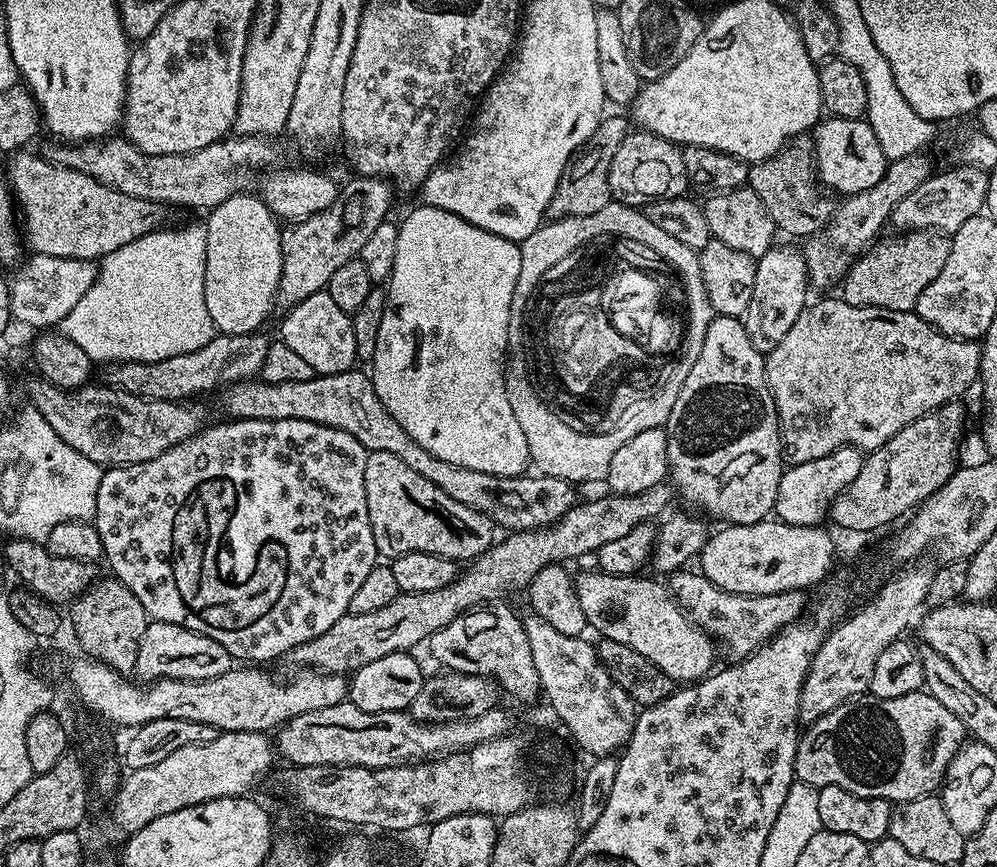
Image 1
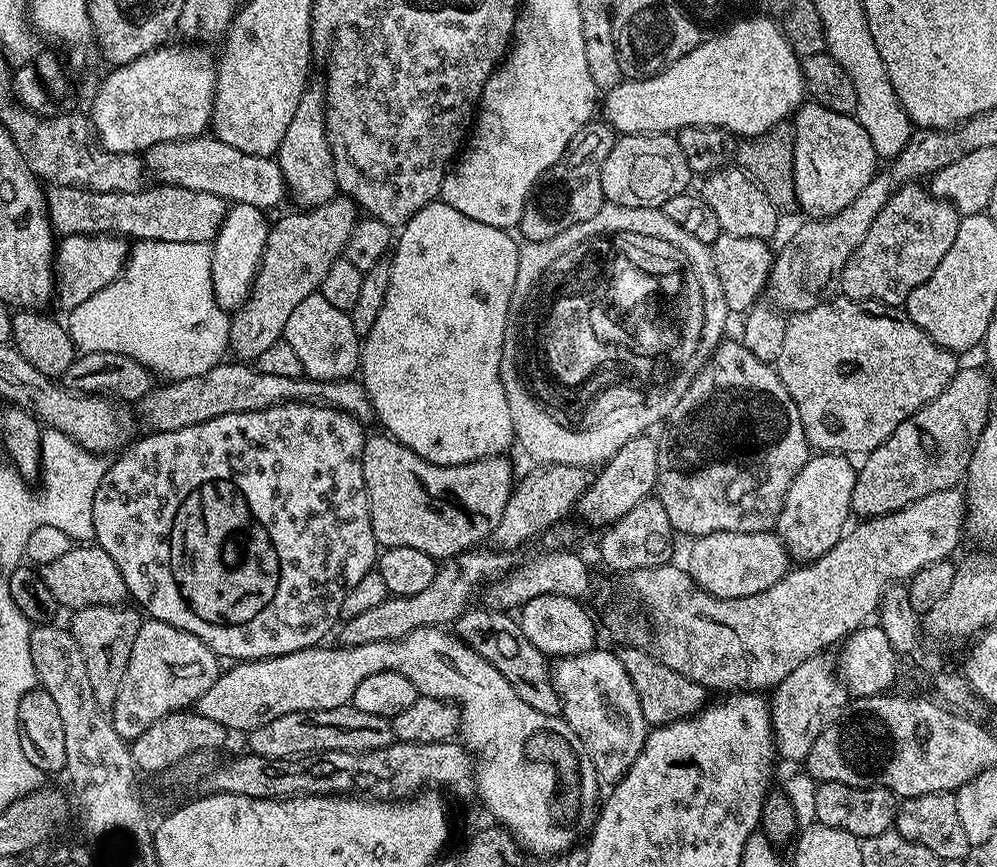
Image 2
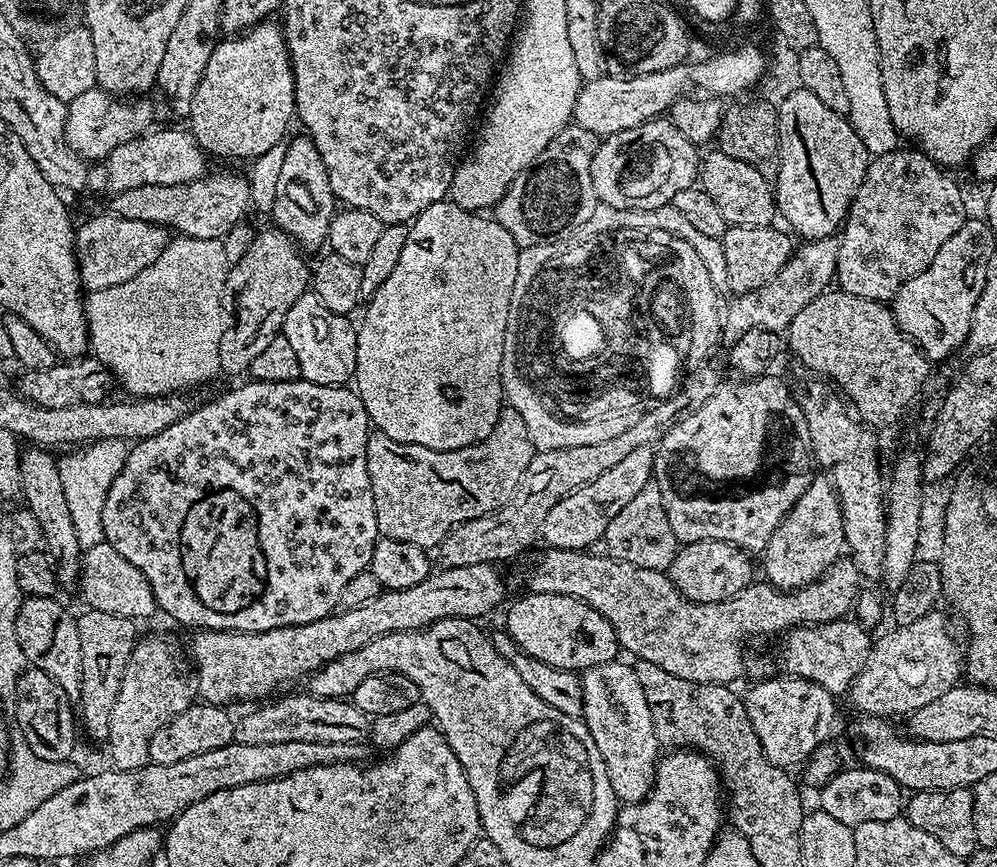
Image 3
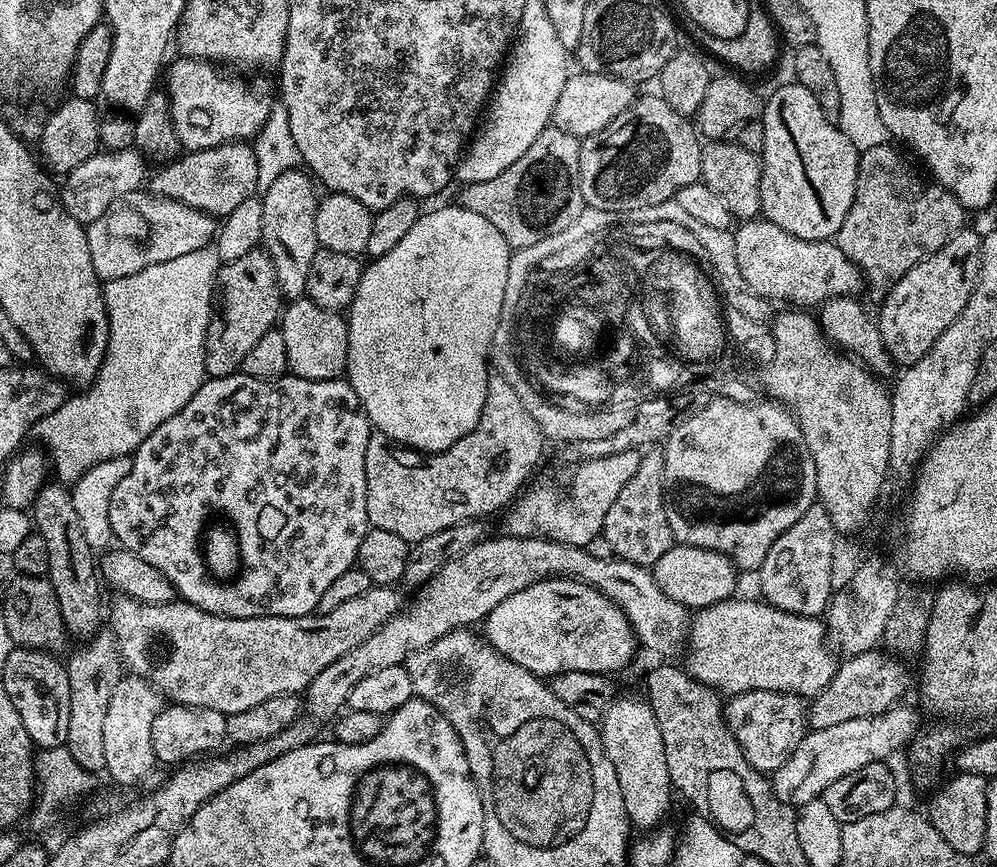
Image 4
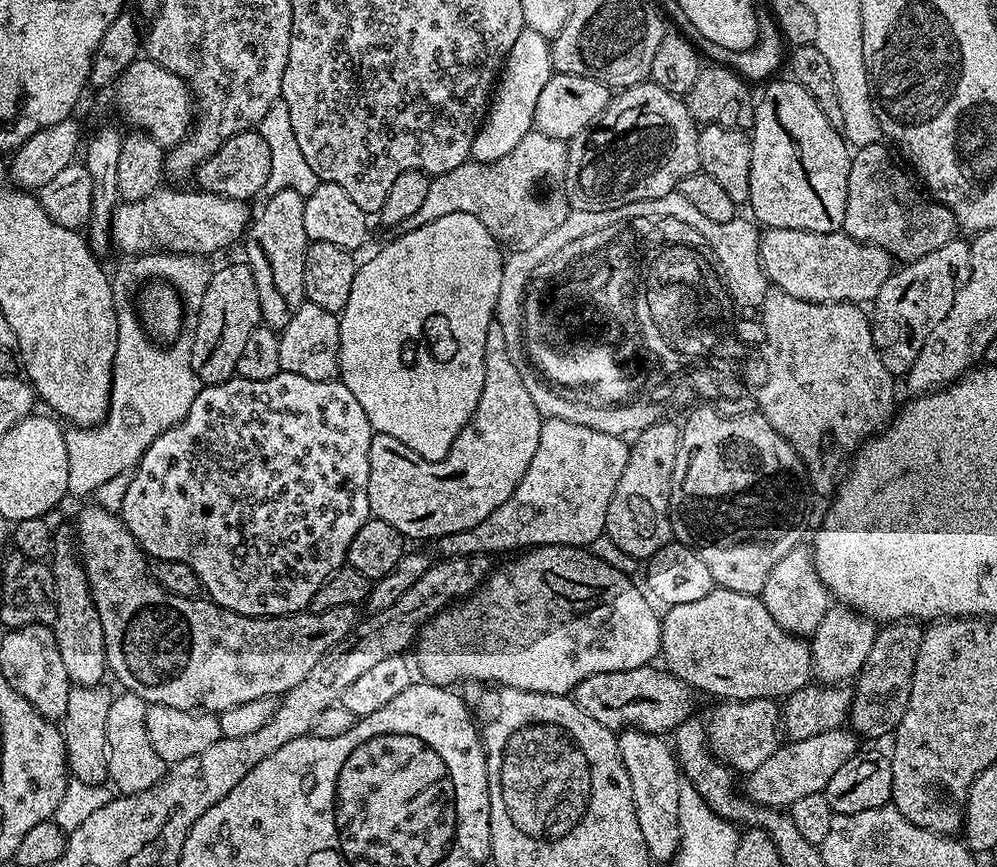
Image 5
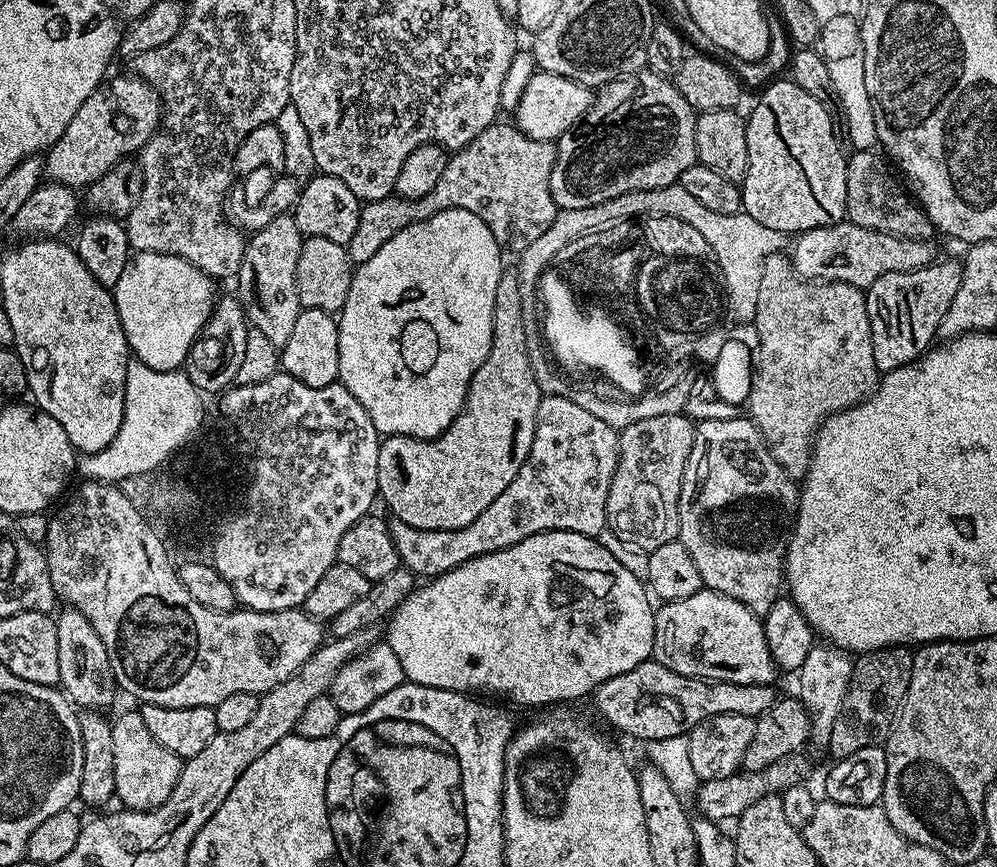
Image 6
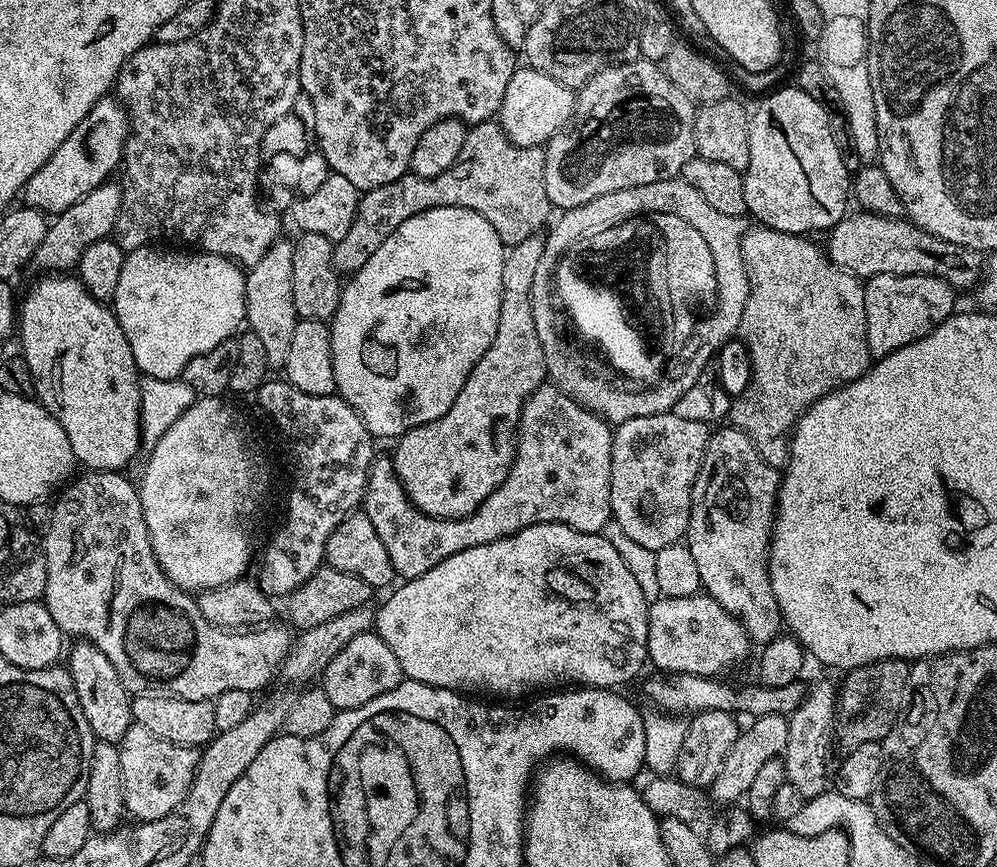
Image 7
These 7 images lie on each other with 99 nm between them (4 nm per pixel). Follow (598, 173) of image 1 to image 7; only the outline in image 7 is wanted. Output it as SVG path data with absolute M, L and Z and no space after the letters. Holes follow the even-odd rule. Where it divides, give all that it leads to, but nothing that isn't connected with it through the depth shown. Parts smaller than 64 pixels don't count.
M495 119L471 125L462 154L458 154L450 170L442 170L442 174L434 178L409 174L361 195L354 222L350 222L350 230L346 230L346 238L335 241L332 246L337 272L351 274L362 270L370 254L374 254L374 250L378 250L378 246L382 246L382 242L386 242L406 218L414 218L414 214L422 214L431 208L454 206L482 214L482 218L494 226L505 246L537 235L540 227L549 223L548 215L554 212L550 198L546 198L544 154L543 147L519 148L510 142Z

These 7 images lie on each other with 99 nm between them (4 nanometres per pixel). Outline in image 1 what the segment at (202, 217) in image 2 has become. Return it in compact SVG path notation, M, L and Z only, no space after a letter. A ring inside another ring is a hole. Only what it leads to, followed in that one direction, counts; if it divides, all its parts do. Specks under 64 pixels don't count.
M21 150L11 157L6 169L10 187L18 205L21 217L25 216L23 227L26 229L26 244L32 247L33 253L56 258L82 258L99 261L114 250L134 242L134 238L142 238L146 234L157 231L164 220L165 205L155 204L142 198L130 198L130 194L122 194L94 178L90 174L82 174L73 168L54 164L43 155L35 156L32 150Z

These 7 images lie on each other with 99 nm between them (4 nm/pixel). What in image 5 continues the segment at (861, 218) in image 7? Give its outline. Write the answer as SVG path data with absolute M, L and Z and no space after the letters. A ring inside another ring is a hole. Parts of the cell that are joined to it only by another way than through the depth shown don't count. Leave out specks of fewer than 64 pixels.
M764 228L760 261L775 287L794 298L815 304L859 304L875 301L878 290L892 277L892 255L873 244L863 244L838 232L807 232L789 228Z

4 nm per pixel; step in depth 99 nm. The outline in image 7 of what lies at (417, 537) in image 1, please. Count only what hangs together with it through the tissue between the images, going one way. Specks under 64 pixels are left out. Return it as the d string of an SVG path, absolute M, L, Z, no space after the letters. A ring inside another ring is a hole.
M537 234L511 245L505 251L502 266L502 310L498 314L498 330L494 334L490 350L482 354L474 370L470 370L466 386L458 390L454 406L450 406L450 410L446 410L440 420L412 428L395 441L396 452L391 453L391 458L396 467L396 478L412 500L412 505L428 516L443 520L460 520L463 516L469 516L471 512L478 510L478 506L482 506L482 502L486 502L486 498L490 498L490 494L494 494L494 490L498 490L498 486L502 486L512 463L516 461L516 434L524 404L528 401L528 396L534 394L534 390L538 390L546 380L542 342L538 342L532 305L534 274L542 266L540 259L544 241L545 237Z

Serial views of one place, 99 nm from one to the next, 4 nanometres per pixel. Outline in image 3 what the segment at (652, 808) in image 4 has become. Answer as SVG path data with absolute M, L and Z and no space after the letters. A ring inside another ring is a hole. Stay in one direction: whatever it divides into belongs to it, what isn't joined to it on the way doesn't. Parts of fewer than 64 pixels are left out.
M613 662L594 666L583 673L584 681L584 714L583 721L590 730L590 738L594 738L594 746L602 754L602 762L606 762L606 778L610 778L610 786L614 786L614 794L621 805L639 804L652 792L652 784L656 780L656 766L662 749L654 734L654 718L650 718L650 706L646 702L644 687L638 682L638 674L631 663Z

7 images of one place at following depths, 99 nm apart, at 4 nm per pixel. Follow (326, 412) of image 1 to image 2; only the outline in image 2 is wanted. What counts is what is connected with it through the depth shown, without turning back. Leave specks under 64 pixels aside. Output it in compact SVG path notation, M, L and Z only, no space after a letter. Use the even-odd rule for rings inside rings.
M221 362L214 365L206 374L194 374L190 378L164 382L164 385L153 387L150 394L146 394L138 402L138 416L154 432L169 432L182 430L186 426L198 426L198 422L210 422L210 418L222 418L222 414L238 414L239 412L257 412L263 408L273 408L275 404L283 404L289 400L302 400L305 404L326 404L329 408L337 408L355 416L357 420L367 421L367 416L373 415L372 403L368 391L364 389L359 379L347 380L309 380L301 378L278 378L278 374L262 374L259 368L248 362Z

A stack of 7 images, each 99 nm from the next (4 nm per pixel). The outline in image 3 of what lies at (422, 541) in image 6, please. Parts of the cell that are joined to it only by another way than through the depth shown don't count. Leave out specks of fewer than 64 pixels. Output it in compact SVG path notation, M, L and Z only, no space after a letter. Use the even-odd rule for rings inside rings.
M639 448L632 451L627 458L622 458L618 466L606 470L594 482L582 486L577 492L572 492L566 498L562 498L548 514L542 529L543 543L550 548L575 548L587 550L594 542L604 538L606 526L622 510L622 506L642 490L654 476L654 452L652 448Z

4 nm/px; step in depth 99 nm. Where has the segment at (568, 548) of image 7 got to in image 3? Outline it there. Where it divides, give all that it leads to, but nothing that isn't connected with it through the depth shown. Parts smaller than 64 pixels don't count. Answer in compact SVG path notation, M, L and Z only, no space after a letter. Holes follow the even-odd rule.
M541 592L527 595L517 602L516 608L509 610L506 625L508 635L527 656L577 674L617 659L616 652L621 651L621 646L616 641L614 626L610 626L598 610L573 596Z

